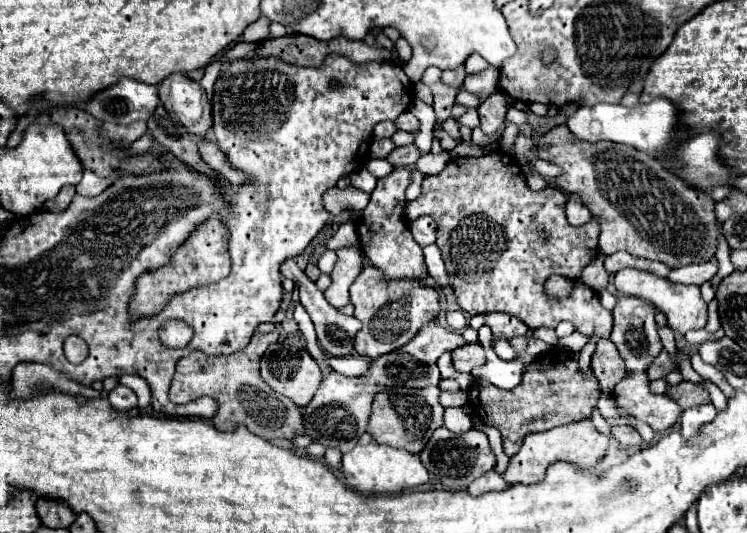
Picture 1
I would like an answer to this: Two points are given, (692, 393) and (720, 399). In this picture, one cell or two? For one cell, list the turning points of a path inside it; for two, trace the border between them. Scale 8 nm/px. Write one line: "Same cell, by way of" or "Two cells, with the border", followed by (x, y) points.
Two cells, with the border (701, 383), (704, 387), (704, 390), (707, 390), (708, 394), (710, 395), (710, 402)

